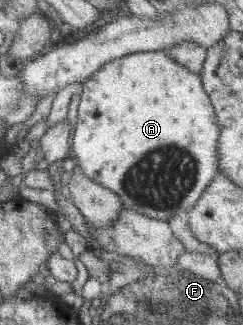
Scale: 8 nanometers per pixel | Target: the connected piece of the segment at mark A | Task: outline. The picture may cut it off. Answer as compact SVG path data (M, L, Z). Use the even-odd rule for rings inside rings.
M164 51L139 52L123 56L119 59L113 59L104 65L96 74L92 75L88 81L82 84L81 103L79 104L79 115L73 132L73 150L72 157L75 157L80 168L90 177L90 180L114 190L123 200L123 204L130 210L136 210L140 214L146 214L152 218L168 219L172 216L186 215L195 207L196 202L202 198L204 190L210 186L216 172L220 168L220 152L218 152L218 143L221 135L221 128L216 117L215 106L211 102L211 96L208 96L204 88L203 77L200 73L188 70L180 62L176 62L172 56L168 56Z

